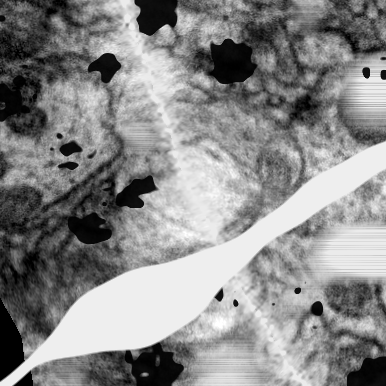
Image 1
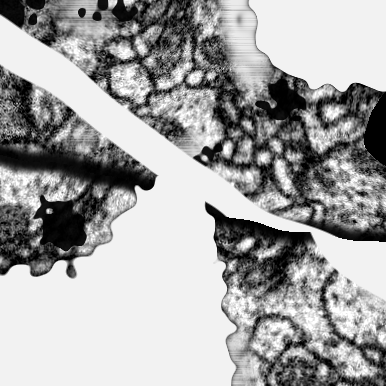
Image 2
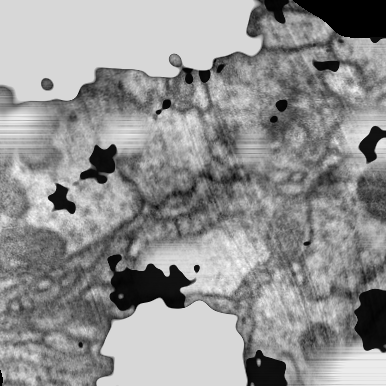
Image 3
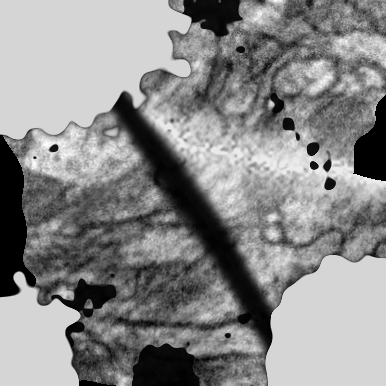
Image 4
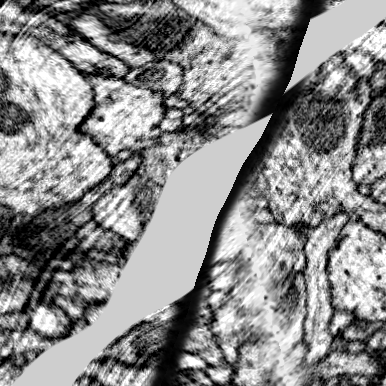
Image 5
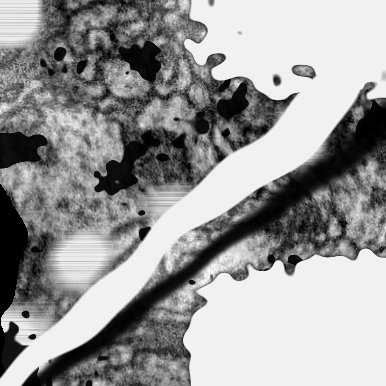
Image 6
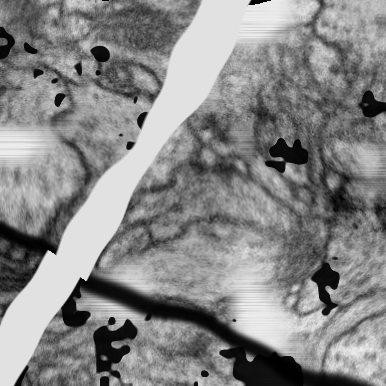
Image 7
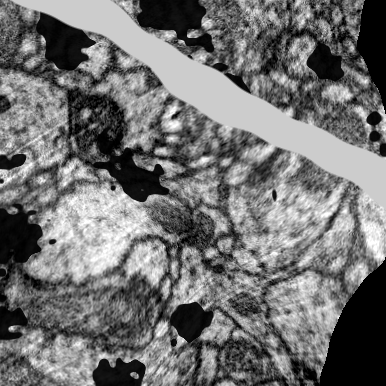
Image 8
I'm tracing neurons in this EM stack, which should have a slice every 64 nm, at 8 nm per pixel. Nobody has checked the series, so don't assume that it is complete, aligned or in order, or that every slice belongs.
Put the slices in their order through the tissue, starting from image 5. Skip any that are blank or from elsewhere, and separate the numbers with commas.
5, 4, 7, 3, 1, 6, 8, 2

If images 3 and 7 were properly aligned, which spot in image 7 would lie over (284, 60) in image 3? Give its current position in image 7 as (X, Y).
(273, 43)

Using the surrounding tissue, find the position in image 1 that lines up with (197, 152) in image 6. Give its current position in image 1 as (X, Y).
(175, 89)

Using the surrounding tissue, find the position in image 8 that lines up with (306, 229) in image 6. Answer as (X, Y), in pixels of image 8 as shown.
(200, 235)

